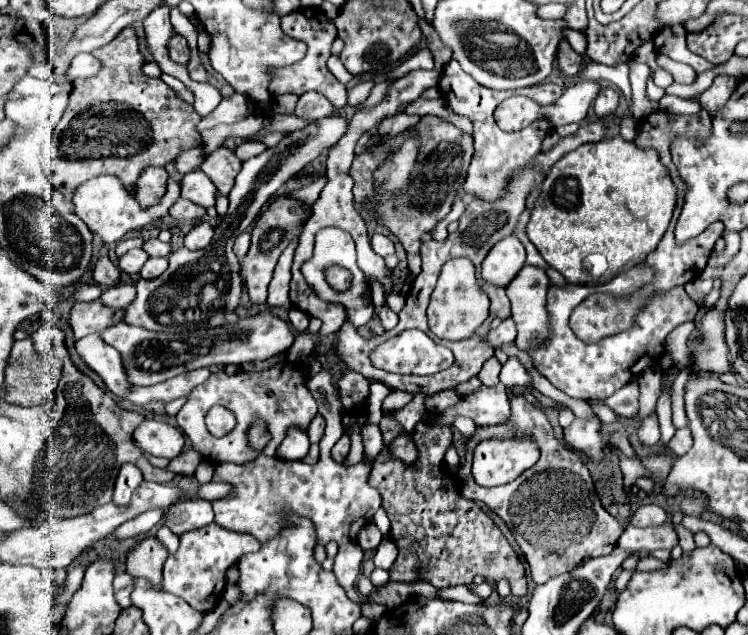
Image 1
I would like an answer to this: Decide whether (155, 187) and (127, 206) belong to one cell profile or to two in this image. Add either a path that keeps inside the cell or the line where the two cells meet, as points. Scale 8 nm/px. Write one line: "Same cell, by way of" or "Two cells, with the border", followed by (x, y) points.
Two cells, with the border (134, 190), (137, 201), (140, 201), (140, 204), (145, 209), (149, 209), (149, 207), (157, 205), (166, 193), (169, 174)

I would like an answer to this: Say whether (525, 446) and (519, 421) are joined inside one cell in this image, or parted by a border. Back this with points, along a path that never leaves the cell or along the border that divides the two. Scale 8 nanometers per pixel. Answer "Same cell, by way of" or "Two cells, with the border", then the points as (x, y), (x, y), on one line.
Two cells, with the border (473, 462), (475, 447), (480, 442), (490, 438), (497, 437), (510, 440), (512, 436), (531, 434), (537, 444)

